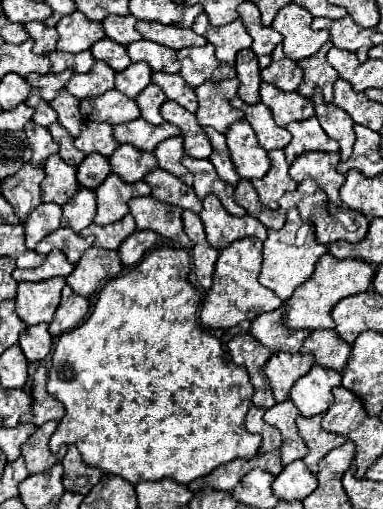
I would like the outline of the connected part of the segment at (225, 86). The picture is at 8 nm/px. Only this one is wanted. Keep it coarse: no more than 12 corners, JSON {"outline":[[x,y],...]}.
{"outline":[[238,79],[208,81],[194,89],[196,121],[226,133],[244,119],[230,105]]}

